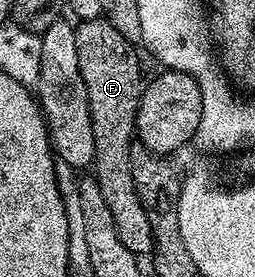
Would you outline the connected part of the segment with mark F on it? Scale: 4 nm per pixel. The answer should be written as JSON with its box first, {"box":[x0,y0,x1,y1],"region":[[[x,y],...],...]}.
{"box":[74,16,152,255],"region":[[[103,16],[92,17],[88,21],[80,21],[75,26],[74,43],[78,43],[78,71],[82,71],[82,79],[86,83],[86,95],[90,103],[90,119],[94,123],[94,180],[102,191],[102,199],[106,199],[106,207],[110,207],[110,215],[114,215],[114,227],[118,227],[118,239],[130,247],[137,255],[151,254],[152,227],[146,217],[146,207],[142,207],[142,199],[134,187],[134,171],[130,163],[130,151],[136,137],[136,112],[142,92],[140,81],[140,57],[136,54],[137,46],[118,31]]]}

